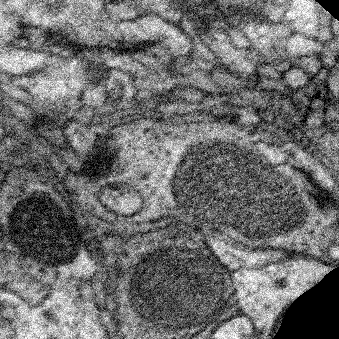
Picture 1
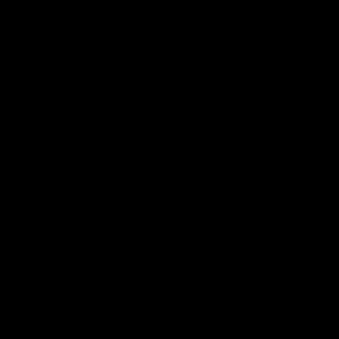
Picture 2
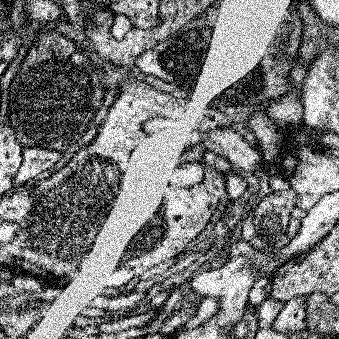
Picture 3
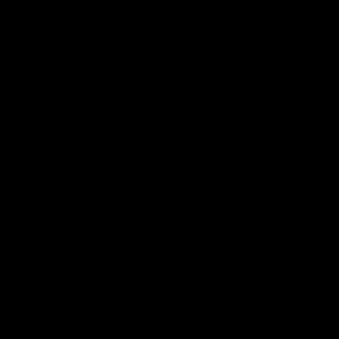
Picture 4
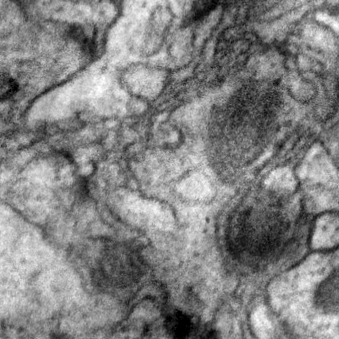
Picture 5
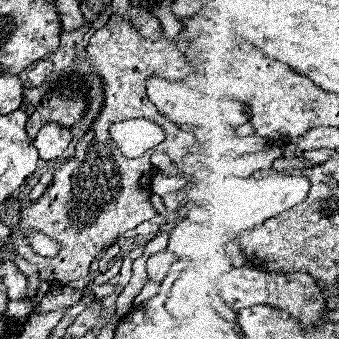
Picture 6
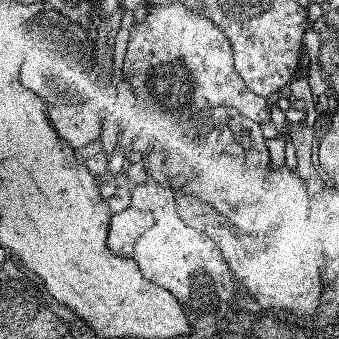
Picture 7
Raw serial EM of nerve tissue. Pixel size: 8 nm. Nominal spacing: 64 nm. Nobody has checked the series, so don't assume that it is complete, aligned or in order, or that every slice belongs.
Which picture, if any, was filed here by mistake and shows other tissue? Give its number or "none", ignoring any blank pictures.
7

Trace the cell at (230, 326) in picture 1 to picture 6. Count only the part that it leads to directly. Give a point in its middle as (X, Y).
(6, 95)

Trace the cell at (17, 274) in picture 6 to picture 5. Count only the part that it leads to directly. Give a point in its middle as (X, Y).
(316, 36)

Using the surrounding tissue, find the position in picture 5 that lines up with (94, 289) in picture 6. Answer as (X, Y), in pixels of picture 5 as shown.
(241, 35)

